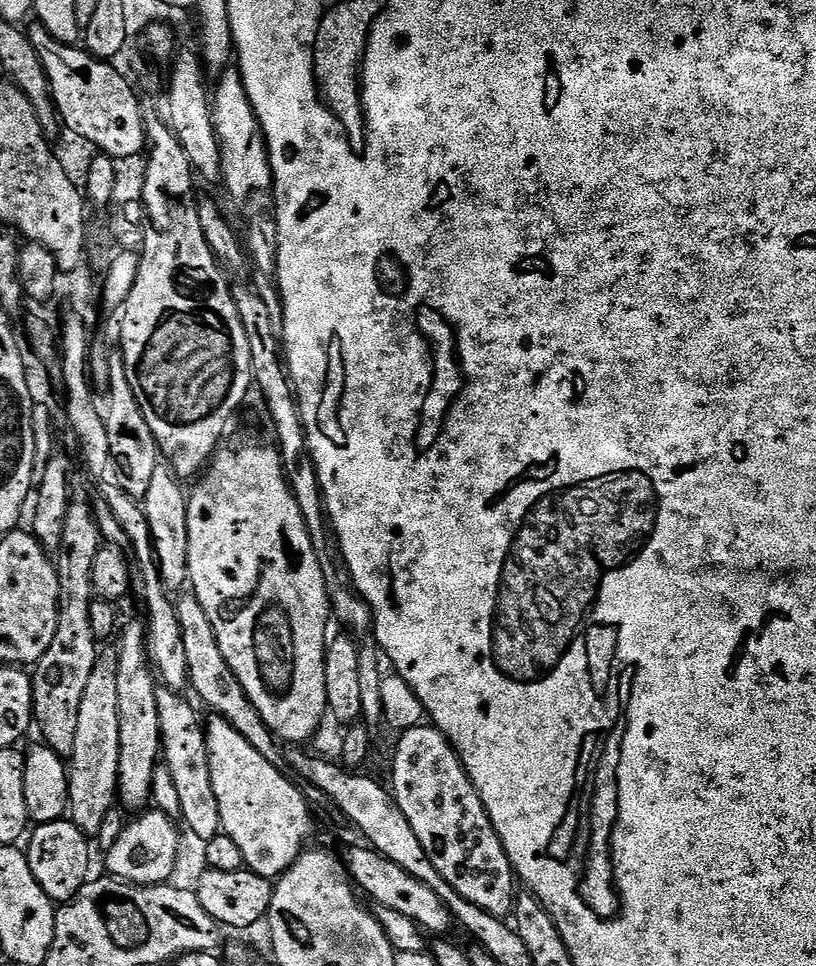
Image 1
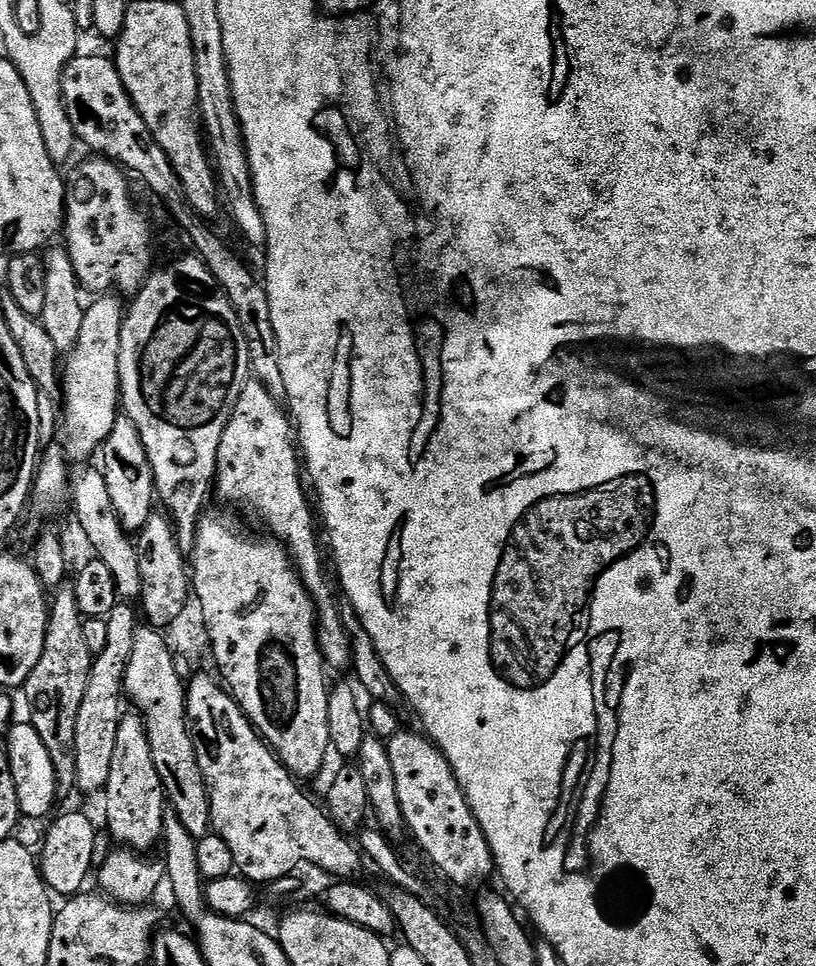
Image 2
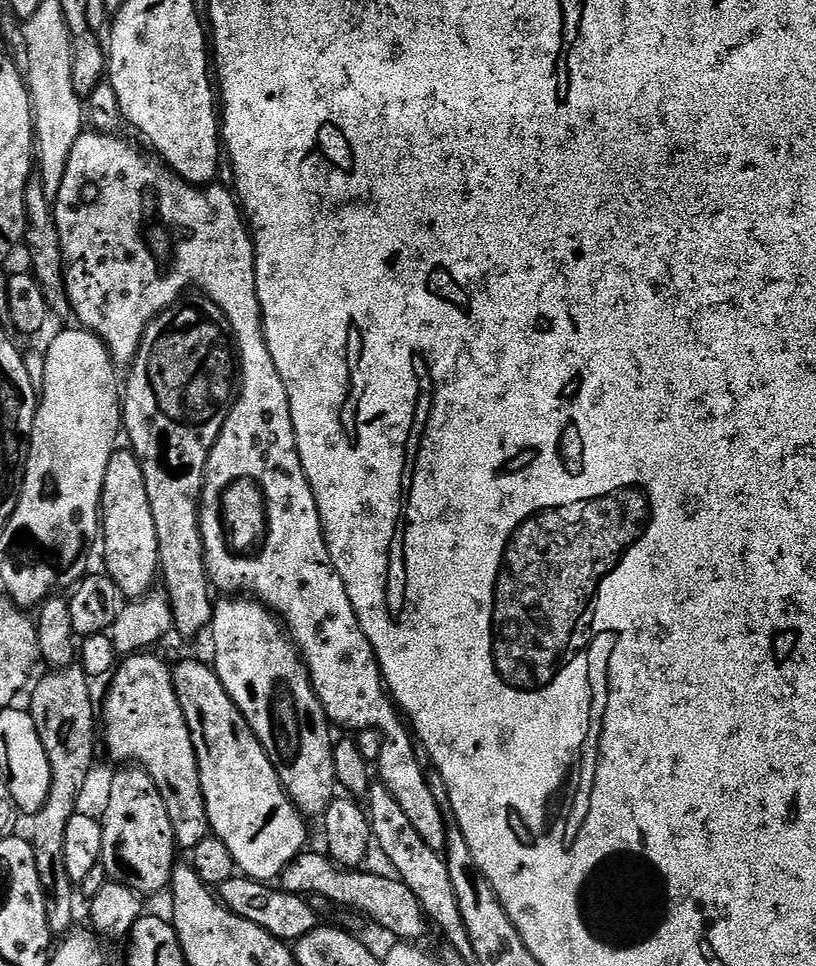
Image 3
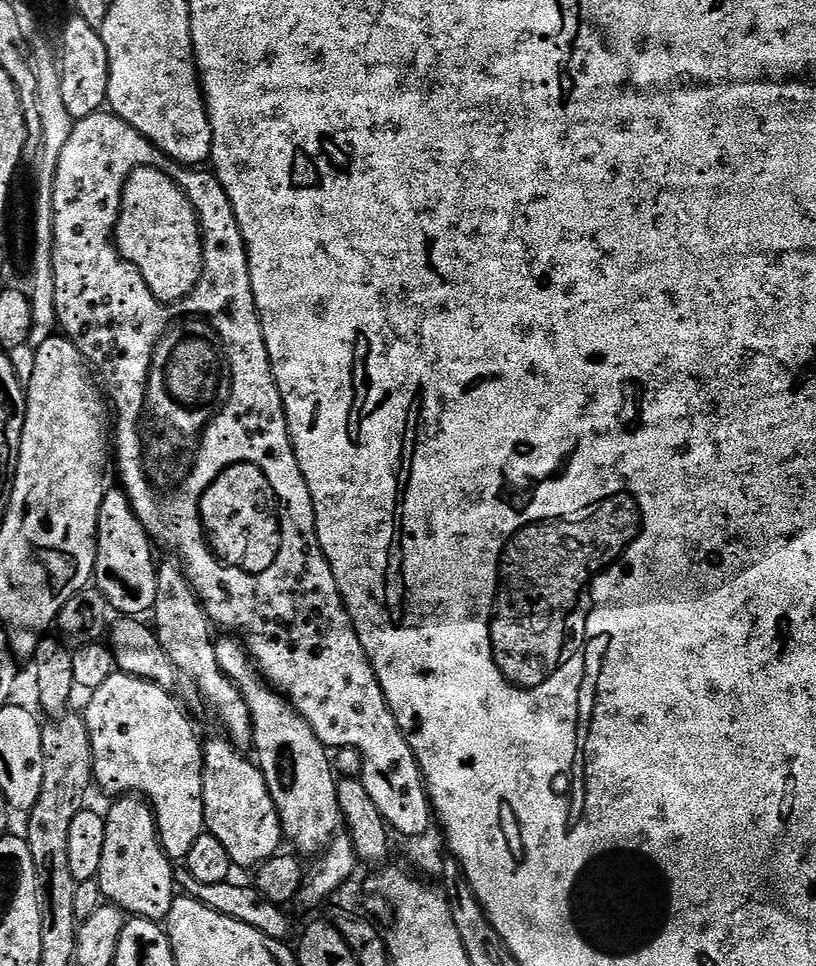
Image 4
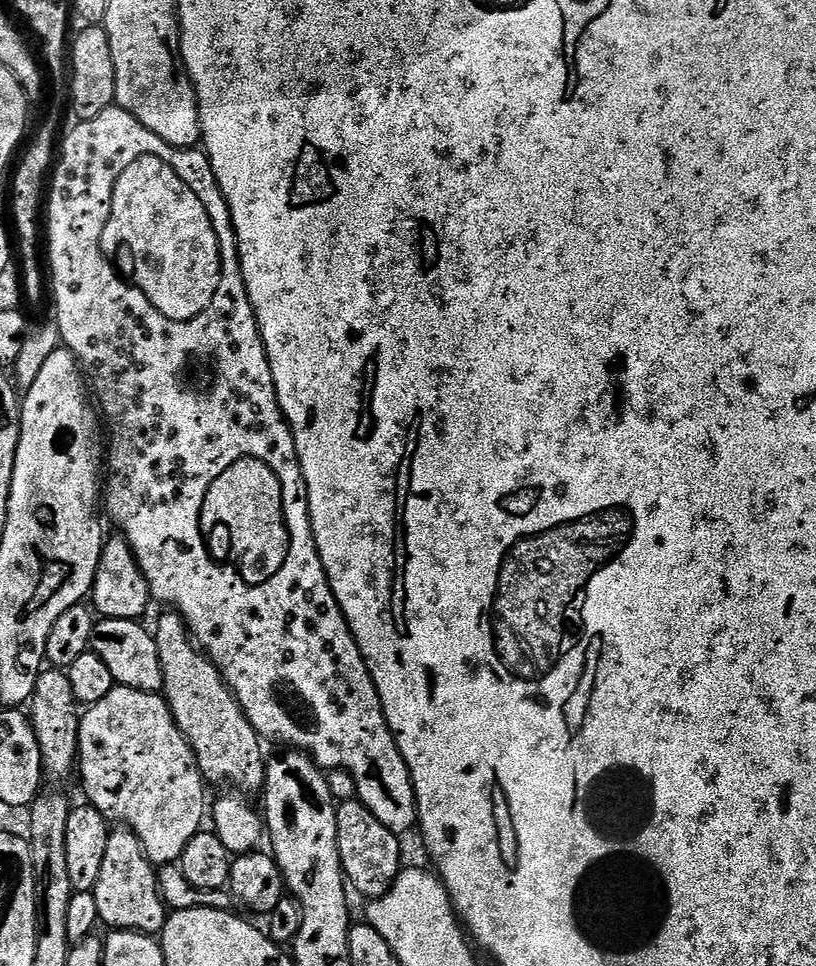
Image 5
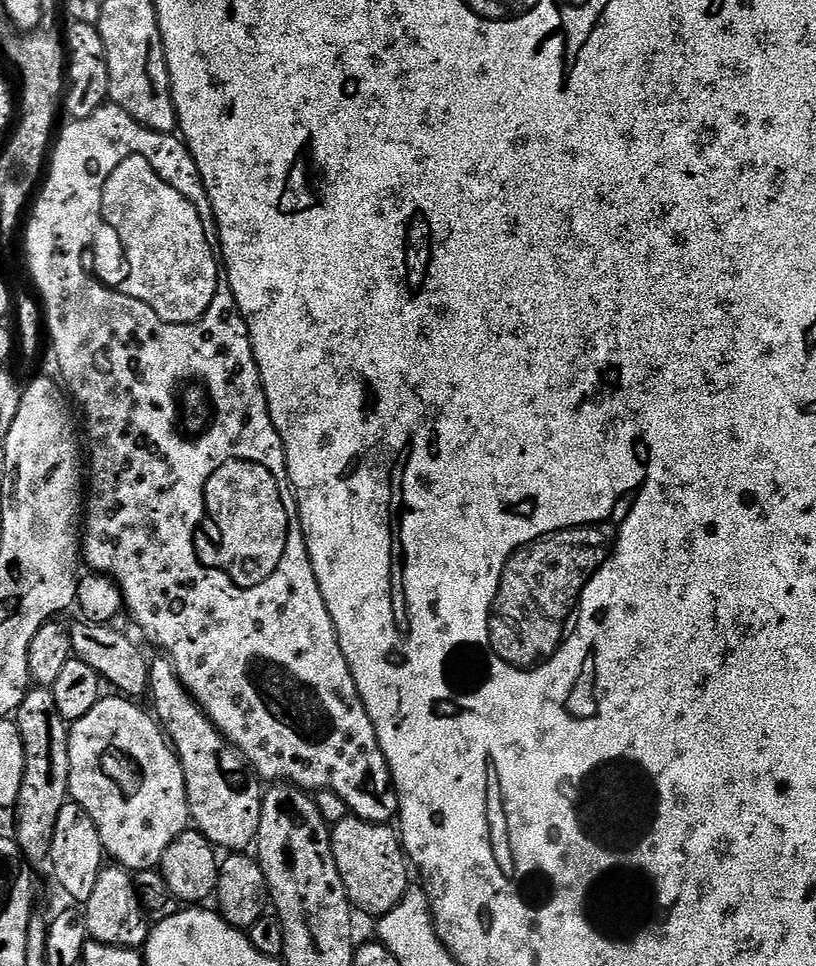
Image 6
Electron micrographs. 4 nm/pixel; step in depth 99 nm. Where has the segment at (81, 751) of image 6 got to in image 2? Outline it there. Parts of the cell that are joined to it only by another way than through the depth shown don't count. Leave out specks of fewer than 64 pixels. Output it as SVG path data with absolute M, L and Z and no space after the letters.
M151 626L137 627L134 634L134 650L124 679L124 691L131 707L144 717L144 725L150 738L150 750L154 750L154 762L164 783L164 794L171 811L178 814L182 826L190 830L195 840L201 840L213 831L210 798L198 758L194 750L192 734L188 731L188 702L186 684L174 670L173 652L168 648L165 633Z

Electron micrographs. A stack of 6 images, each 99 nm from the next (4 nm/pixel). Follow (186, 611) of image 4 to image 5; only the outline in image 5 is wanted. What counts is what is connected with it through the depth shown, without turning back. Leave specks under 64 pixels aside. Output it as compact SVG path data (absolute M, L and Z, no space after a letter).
M164 610L154 627L158 658L164 675L162 695L168 701L178 730L194 750L196 761L205 781L229 784L240 794L259 793L264 787L266 756L260 753L262 738L246 718L236 695L225 684L220 672L207 655L194 643L180 613Z

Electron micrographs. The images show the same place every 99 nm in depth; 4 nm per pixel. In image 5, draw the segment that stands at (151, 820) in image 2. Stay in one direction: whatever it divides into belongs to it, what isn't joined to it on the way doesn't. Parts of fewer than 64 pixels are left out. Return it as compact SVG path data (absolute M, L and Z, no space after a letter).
M116 826L109 831L106 858L102 858L102 870L98 874L98 882L91 892L97 903L97 914L101 925L109 924L107 926L109 929L122 932L144 932L147 936L156 936L164 931L164 923L168 920L170 912L160 896L157 869L149 862L142 842L129 828Z

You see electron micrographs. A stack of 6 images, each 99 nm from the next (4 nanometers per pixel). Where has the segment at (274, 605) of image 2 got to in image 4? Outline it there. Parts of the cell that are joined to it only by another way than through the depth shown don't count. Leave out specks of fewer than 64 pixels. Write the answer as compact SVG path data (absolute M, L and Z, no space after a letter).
M222 638L216 640L216 653L218 666L236 683L237 688L244 696L246 706L252 715L252 743L254 745L255 759L260 765L261 774L266 777L266 786L270 790L270 798L274 798L274 806L280 815L280 824L284 828L287 843L292 843L297 848L295 851L312 852L319 854L328 847L342 828L342 817L338 806L336 785L338 777L333 769L329 749L314 734L311 726L296 713L288 697L277 692L263 676L256 670L252 663L247 648L236 638Z

